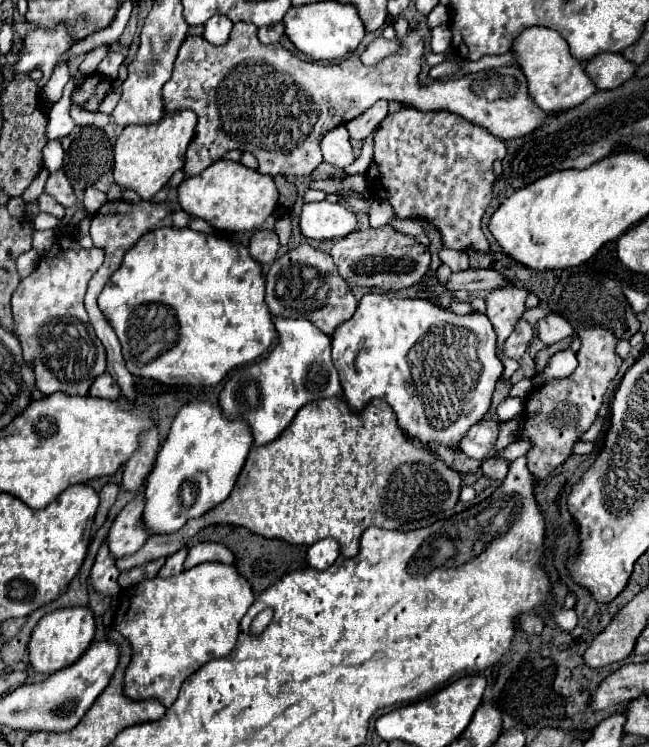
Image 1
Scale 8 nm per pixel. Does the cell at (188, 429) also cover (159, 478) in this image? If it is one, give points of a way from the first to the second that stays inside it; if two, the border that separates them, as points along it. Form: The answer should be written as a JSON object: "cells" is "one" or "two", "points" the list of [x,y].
{"cells":"one","points":[[177,454]]}

